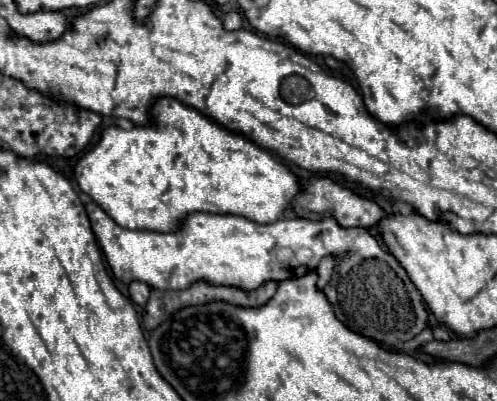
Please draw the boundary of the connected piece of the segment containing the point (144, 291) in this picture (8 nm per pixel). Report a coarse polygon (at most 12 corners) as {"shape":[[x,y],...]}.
{"shape":[[130,282],[130,298],[140,306],[146,304],[150,286]]}

